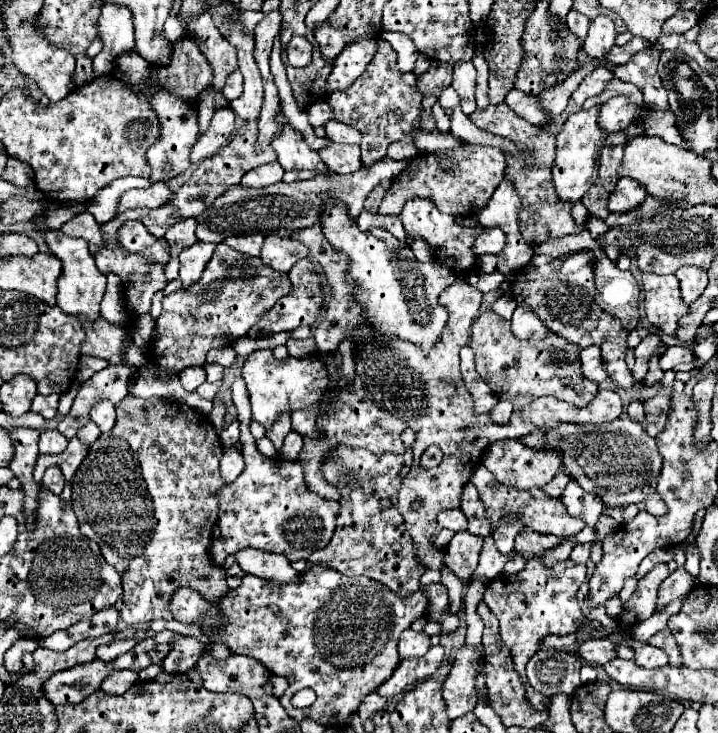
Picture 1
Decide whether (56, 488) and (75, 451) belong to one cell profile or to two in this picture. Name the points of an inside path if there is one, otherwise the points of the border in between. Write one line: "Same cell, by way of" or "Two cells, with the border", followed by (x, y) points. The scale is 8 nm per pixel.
Two cells, with the border (40, 483), (42, 482), (45, 472), (50, 467), (58, 467), (58, 469), (61, 469), (61, 472), (63, 473), (63, 476), (66, 478), (67, 482)

